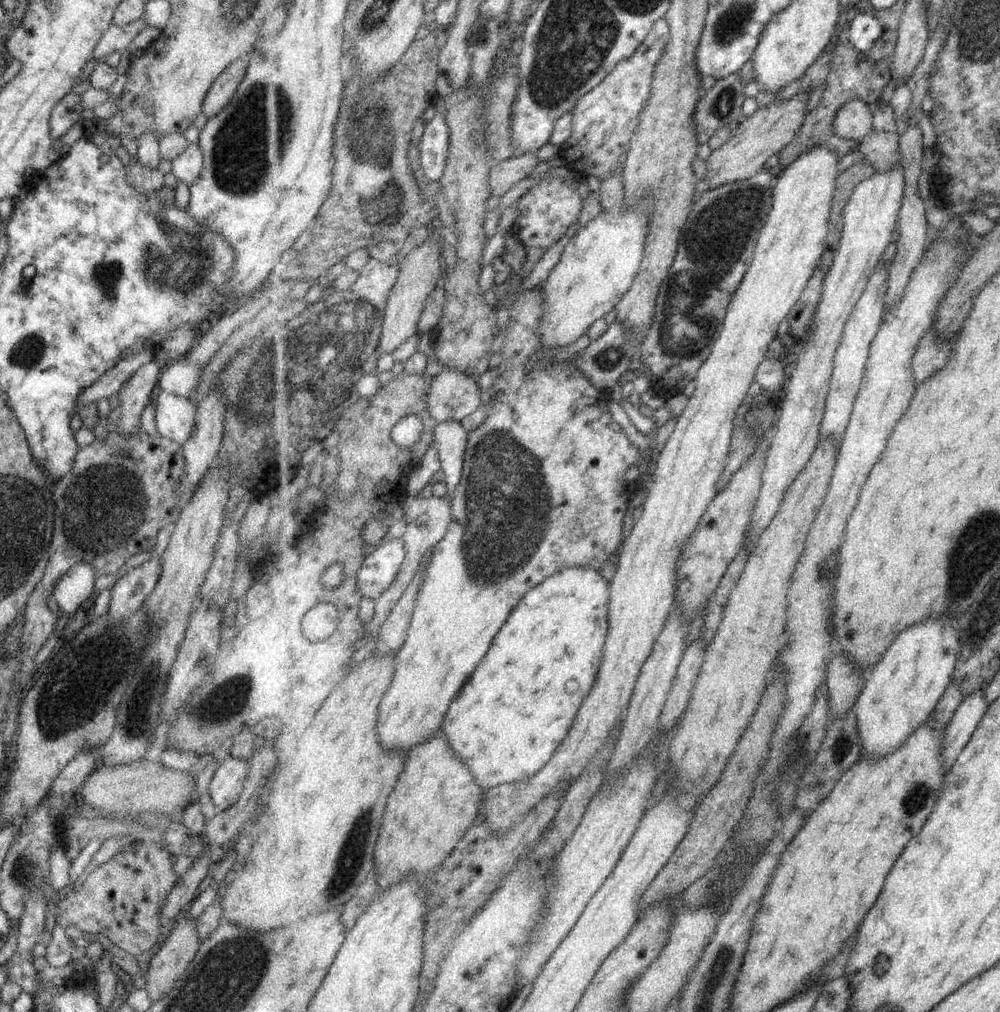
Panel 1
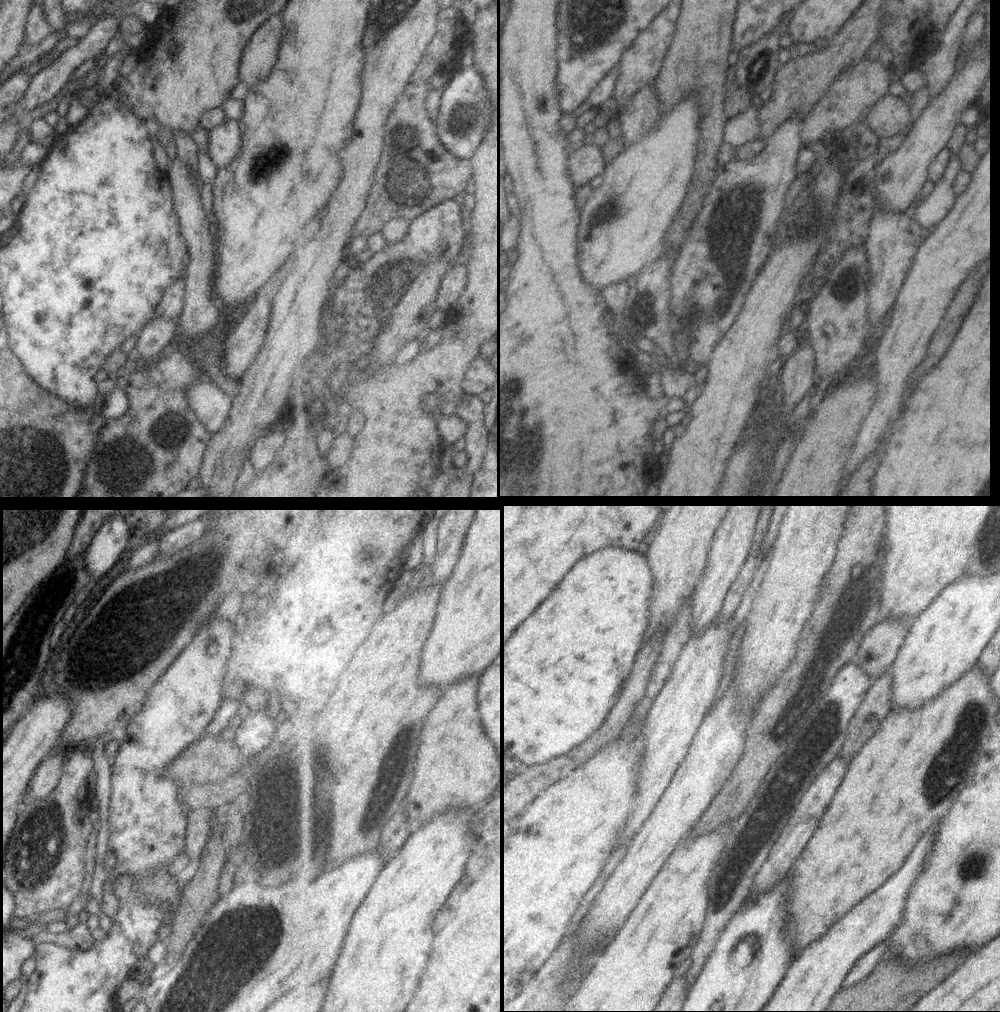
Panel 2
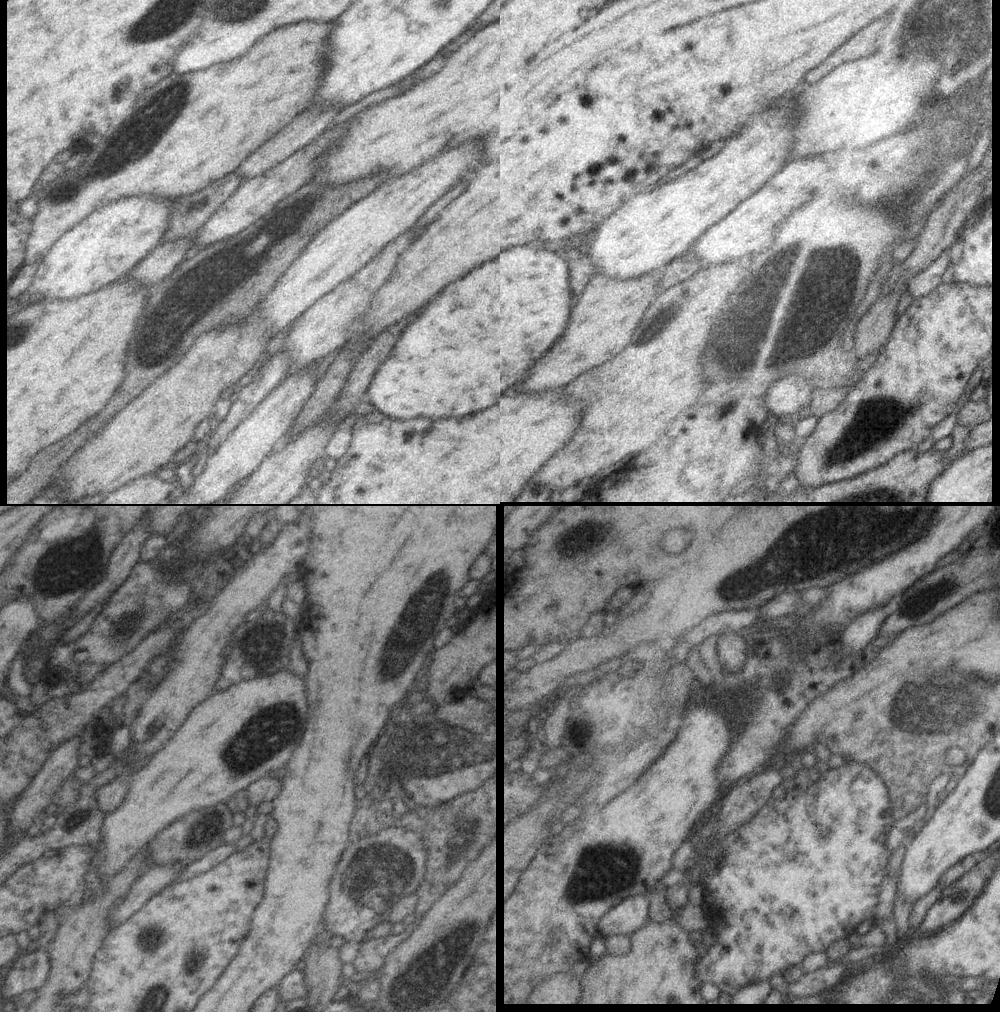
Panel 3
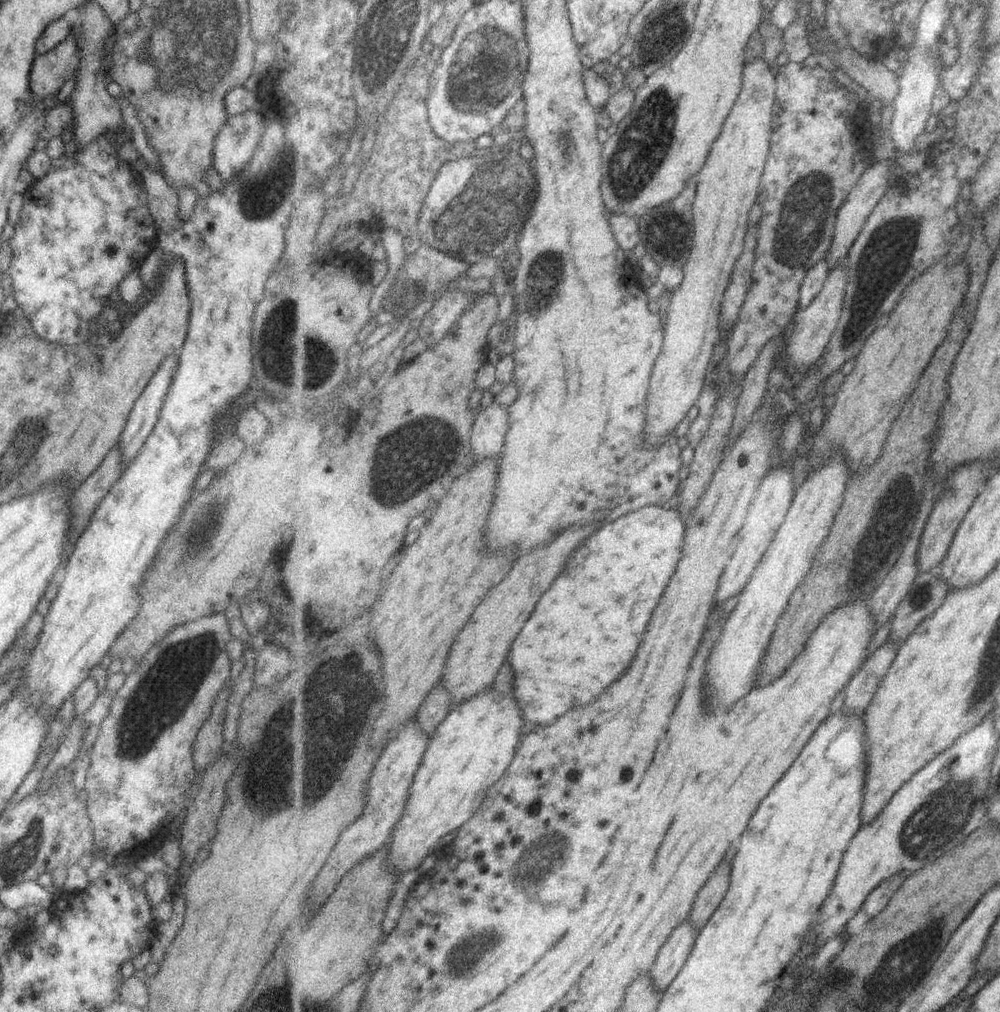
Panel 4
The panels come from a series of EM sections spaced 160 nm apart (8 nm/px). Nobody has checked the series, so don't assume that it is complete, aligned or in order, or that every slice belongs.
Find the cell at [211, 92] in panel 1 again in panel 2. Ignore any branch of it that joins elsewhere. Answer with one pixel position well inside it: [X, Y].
[259, 56]

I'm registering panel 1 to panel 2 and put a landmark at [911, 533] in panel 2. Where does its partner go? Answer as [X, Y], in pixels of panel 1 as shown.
[890, 538]

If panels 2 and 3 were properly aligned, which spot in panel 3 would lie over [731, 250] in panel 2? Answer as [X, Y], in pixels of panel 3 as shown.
[180, 643]

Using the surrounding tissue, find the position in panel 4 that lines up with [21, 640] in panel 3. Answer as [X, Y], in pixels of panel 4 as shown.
[889, 174]

